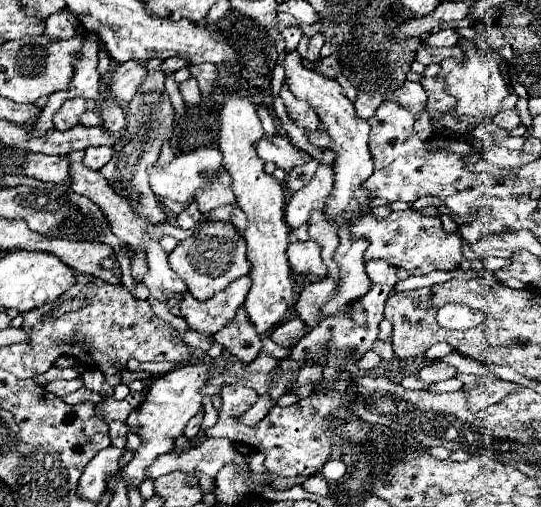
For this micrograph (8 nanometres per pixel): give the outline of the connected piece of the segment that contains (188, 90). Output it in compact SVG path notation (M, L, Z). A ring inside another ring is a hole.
M190 76L186 82L180 82L180 94L182 94L182 98L184 98L184 102L188 104L188 106L196 106L196 104L200 104L200 100L202 100L202 94L200 94L200 86L198 86L198 82Z

